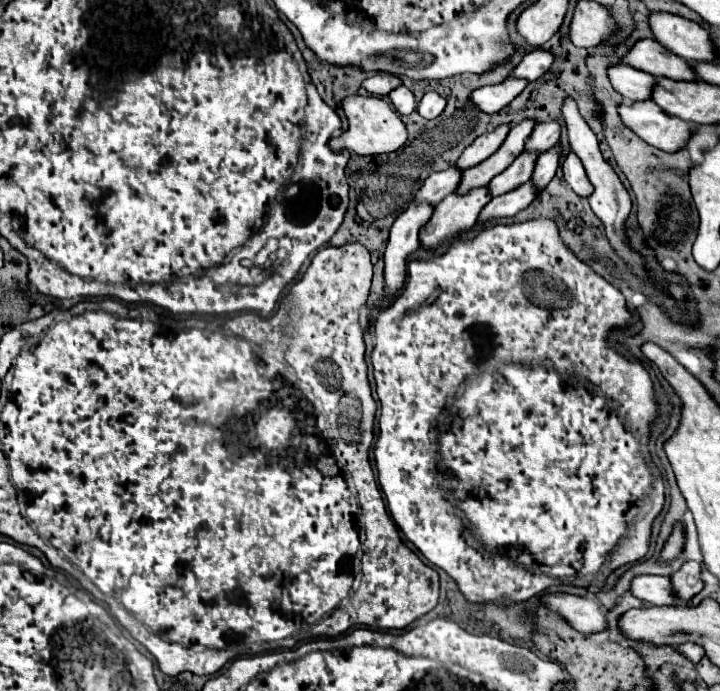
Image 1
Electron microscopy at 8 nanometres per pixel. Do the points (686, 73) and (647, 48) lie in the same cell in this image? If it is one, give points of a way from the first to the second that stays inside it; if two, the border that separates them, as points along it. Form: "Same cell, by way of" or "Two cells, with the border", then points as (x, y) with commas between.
Same cell, by way of (667, 62)

